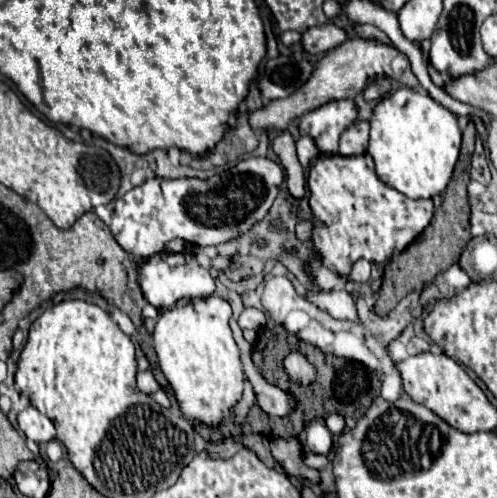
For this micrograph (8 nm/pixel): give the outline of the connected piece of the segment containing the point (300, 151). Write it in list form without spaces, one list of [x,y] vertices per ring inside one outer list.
[[[301,136],[297,140],[297,156],[299,156],[299,162],[303,168],[309,168],[309,164],[319,156],[315,142],[309,136]]]

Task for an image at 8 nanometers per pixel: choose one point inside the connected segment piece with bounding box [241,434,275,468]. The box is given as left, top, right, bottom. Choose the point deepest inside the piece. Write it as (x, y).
(259, 445)

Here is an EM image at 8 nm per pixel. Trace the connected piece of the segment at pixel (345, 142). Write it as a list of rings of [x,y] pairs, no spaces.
[[[361,120],[343,132],[343,136],[339,140],[339,154],[341,156],[365,154],[367,144],[369,144],[369,122]]]

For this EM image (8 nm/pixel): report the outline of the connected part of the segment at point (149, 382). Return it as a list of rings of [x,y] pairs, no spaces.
[[[145,370],[145,372],[137,372],[137,388],[145,394],[153,394],[155,390],[159,390],[159,384],[157,380],[153,378],[151,370]]]

